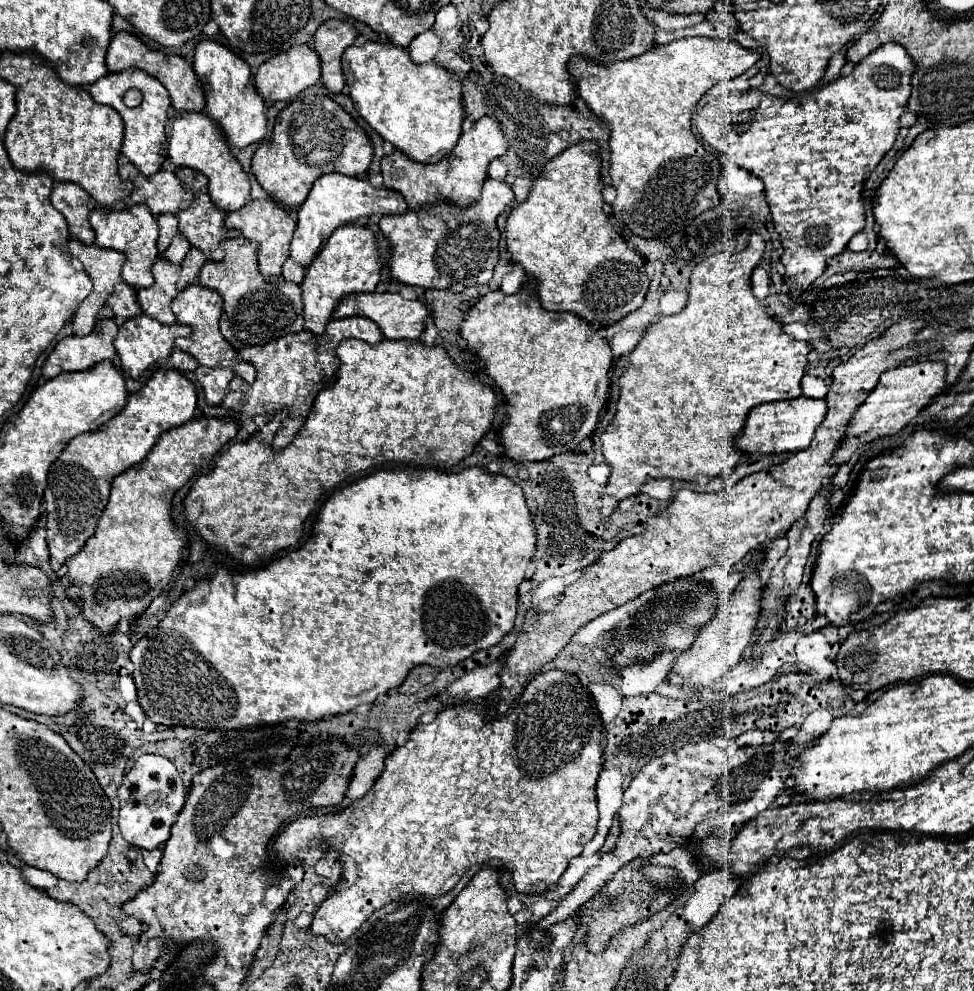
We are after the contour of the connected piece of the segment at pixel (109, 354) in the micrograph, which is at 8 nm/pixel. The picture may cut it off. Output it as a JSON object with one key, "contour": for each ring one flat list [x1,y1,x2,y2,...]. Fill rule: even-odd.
{"contour":[[102,320,100,332,90,332,88,336,68,336,56,344,42,366,44,380,50,380,62,372,78,372,96,366,98,362,112,360,116,356,114,338,118,326,114,320]]}

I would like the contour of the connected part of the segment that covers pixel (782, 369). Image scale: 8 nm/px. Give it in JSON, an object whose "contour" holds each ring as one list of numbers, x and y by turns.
{"contour":[[752,234,750,240,748,240,748,246,742,252,738,252,738,254,716,254,716,256,710,256,710,258,702,260,694,268,694,272,690,276,686,308,680,314,660,318,656,324,652,324,644,332,644,336,638,342,638,346,630,352,630,366,624,370,624,374,618,380,618,384,620,384,620,398,618,398,618,404,616,404,616,408,618,408,616,416,610,420,606,432,602,434,602,454,604,454,604,462,610,466,610,478,608,478,608,484,606,484,606,494,602,498,604,504,600,508,600,514,602,514,604,520,610,518,610,514,614,512,614,508,618,506,620,500,638,494,640,488,648,480,652,480,652,478,670,478,670,480,696,482,698,476,714,478,714,476,720,476,720,474,730,474,736,468,741,452,735,449,728,454,728,440,734,440,738,436,738,432,742,430,746,414,750,412,750,408,754,408,754,406,758,406,762,402,770,402,770,400,788,400,788,398,798,398,800,396,800,380,802,380,802,376,806,372,806,366,808,366,806,356,810,352,810,346,808,346,808,342,798,342,798,340,786,336,784,330,782,330,782,324,778,324,766,312,766,308,752,296,750,276,752,276,752,270,758,266,760,258,762,258,762,250,764,250,764,246,760,242,760,236]]}

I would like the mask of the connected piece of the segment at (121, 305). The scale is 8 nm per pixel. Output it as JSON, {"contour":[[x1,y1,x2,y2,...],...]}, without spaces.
{"contour":[[122,280,114,286,114,292,110,294,106,304,112,308,112,312,118,320,128,320,128,318,134,318,134,316,142,314,140,306,136,302,136,290,130,288]]}

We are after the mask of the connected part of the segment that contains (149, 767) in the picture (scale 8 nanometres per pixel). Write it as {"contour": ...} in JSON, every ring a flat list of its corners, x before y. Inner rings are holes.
{"contour":[[142,754,134,762,134,768,124,776,122,786,118,788,118,800,118,826,124,840,136,848,154,850,170,838,170,826,176,822,176,816,186,802,186,788,176,766,168,758,158,754]]}

